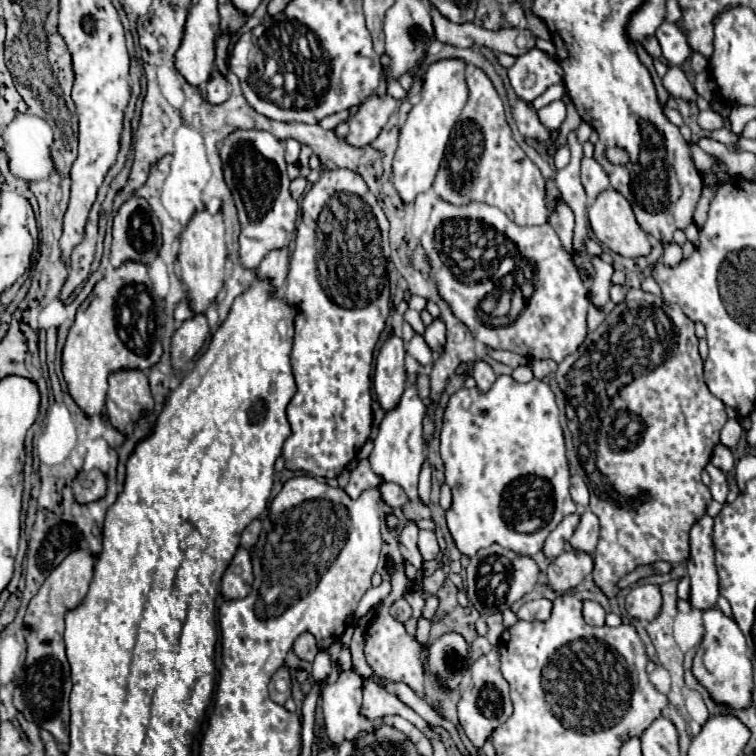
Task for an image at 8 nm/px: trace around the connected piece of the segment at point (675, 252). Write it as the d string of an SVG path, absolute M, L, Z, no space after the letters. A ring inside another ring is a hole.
M672 242L672 244L664 250L664 254L662 254L662 264L666 264L666 266L676 266L676 264L680 264L680 262L682 262L682 248Z

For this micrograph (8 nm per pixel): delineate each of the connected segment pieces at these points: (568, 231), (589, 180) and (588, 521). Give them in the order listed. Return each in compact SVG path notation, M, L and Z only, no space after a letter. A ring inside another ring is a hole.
M558 204L556 210L548 218L550 226L558 232L564 248L570 252L570 240L572 240L572 228L574 228L574 214L566 204Z
M582 158L582 184L586 188L588 200L592 202L602 190L610 186L608 174L594 158Z
M584 510L582 512L582 518L580 518L580 524L570 540L572 548L574 550L580 550L580 552L588 552L592 554L596 550L596 544L598 544L598 518L590 512L590 510Z

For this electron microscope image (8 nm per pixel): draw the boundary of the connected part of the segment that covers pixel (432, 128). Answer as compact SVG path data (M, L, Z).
M446 58L430 64L422 76L420 102L412 106L408 118L400 130L398 150L394 156L394 186L404 202L412 202L420 192L426 192L440 168L444 148L450 138L450 130L458 120L468 100L466 86L466 62L460 58Z

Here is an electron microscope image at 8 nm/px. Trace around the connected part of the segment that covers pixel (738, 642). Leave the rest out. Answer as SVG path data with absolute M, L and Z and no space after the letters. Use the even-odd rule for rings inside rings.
M710 608L702 614L704 618L704 638L694 656L692 674L696 680L708 690L710 698L716 704L726 704L736 710L744 710L750 706L752 692L752 662L746 656L746 640L738 628L738 624L724 616L720 610Z

